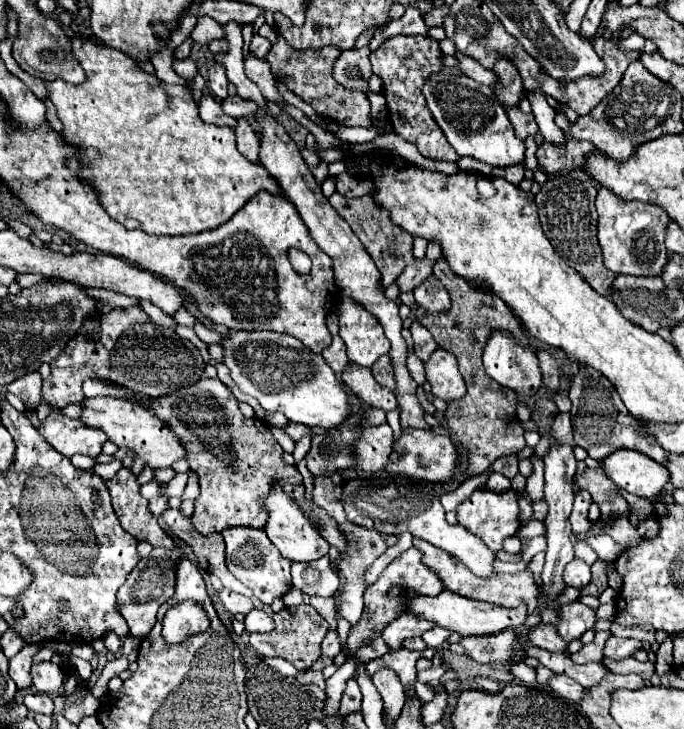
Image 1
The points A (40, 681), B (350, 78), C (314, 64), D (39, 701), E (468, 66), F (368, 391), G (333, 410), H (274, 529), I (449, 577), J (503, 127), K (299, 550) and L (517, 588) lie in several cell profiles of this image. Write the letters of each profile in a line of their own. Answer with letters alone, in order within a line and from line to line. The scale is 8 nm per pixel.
A
B
C
D
E
F
G
H K
I L
J

